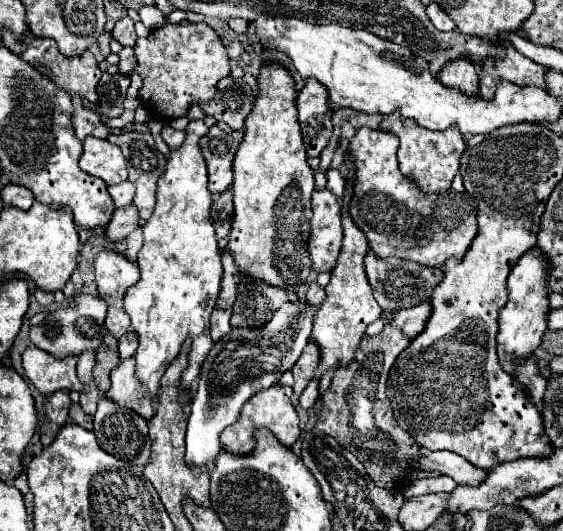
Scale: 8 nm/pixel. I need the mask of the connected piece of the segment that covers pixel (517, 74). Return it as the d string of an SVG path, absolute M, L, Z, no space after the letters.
M505 45L505 57L487 57L481 69L481 97L491 101L497 85L507 79L519 87L537 85L545 87L543 65L521 55L513 45Z

